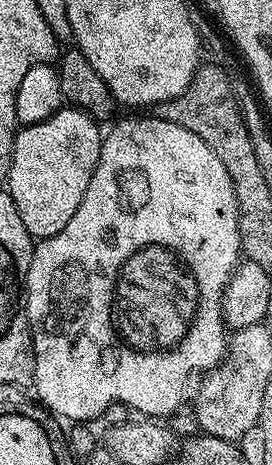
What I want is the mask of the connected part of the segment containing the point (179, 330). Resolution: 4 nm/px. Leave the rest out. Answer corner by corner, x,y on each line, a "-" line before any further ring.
156,114
130,116
133,116
130,120
119,121
110,132
108,129
104,133
99,162
95,166
95,174
91,174
91,186
87,186
87,194
83,194
83,202
79,202
79,210
75,210
71,222
67,222
59,234
34,243
31,266
27,270
23,307
33,334
35,370
32,387
37,388
36,399
62,421
93,422
96,416
97,419
104,417
112,404
124,401
133,405
135,412
142,417
165,418
161,416
179,411
188,400
190,403
191,393
198,387
203,370
216,368
227,355
227,325
221,314
221,298
243,256
237,221
237,195
231,174
227,174
219,156
211,150
211,146
207,146
207,142
203,142
203,138
199,138
199,134
191,134
191,130

